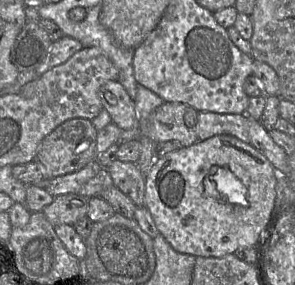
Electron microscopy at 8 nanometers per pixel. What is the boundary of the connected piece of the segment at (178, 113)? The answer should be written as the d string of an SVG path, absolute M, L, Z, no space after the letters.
M164 102L148 118L140 118L137 129L122 130L121 141L146 135L156 143L175 140L187 147L198 141L197 116L198 111L188 104Z

